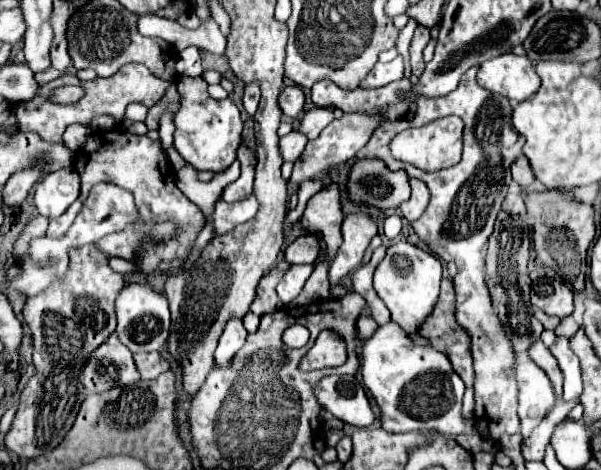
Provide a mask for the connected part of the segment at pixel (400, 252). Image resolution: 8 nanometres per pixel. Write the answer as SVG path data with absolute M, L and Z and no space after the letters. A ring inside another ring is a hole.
M398 242L388 248L384 260L378 264L374 272L374 290L388 306L392 320L408 334L416 332L418 326L428 318L430 310L434 308L438 294L440 294L440 280L442 280L442 264L440 260L408 242Z

